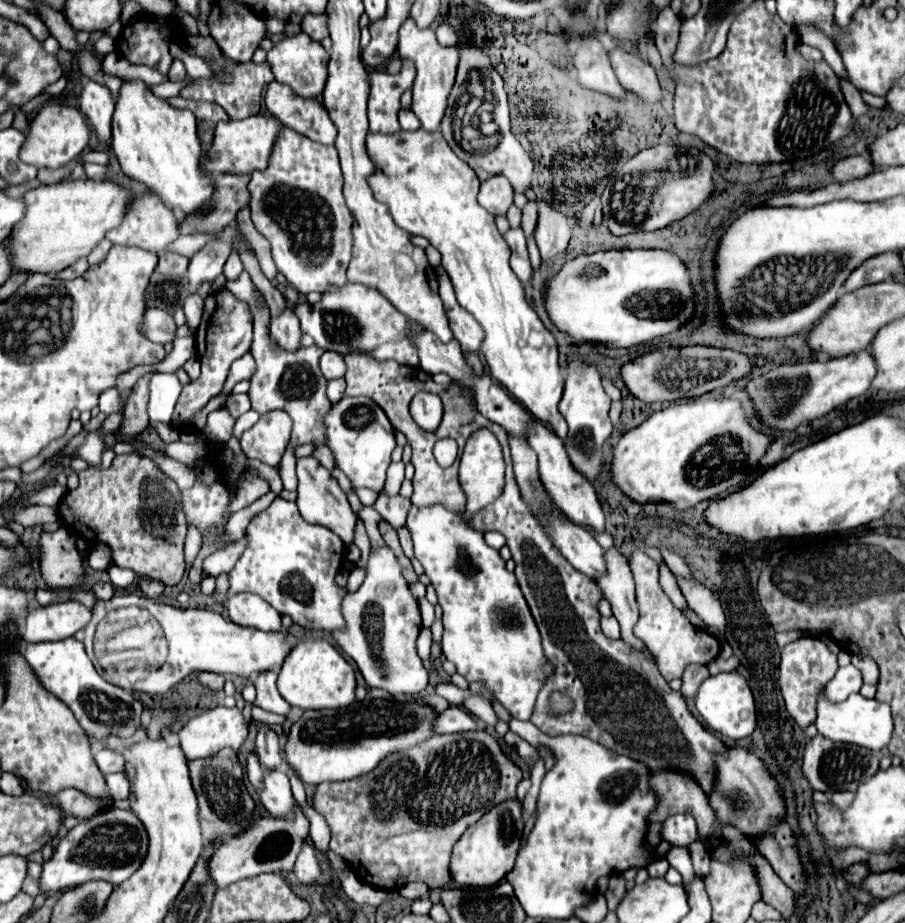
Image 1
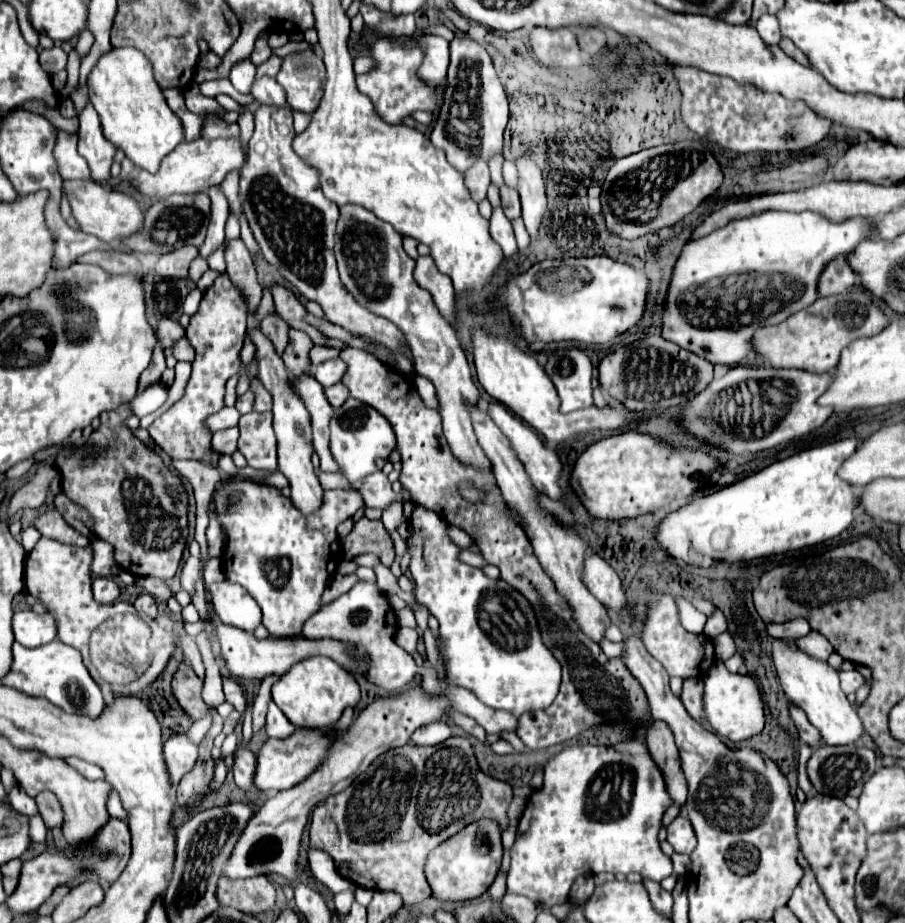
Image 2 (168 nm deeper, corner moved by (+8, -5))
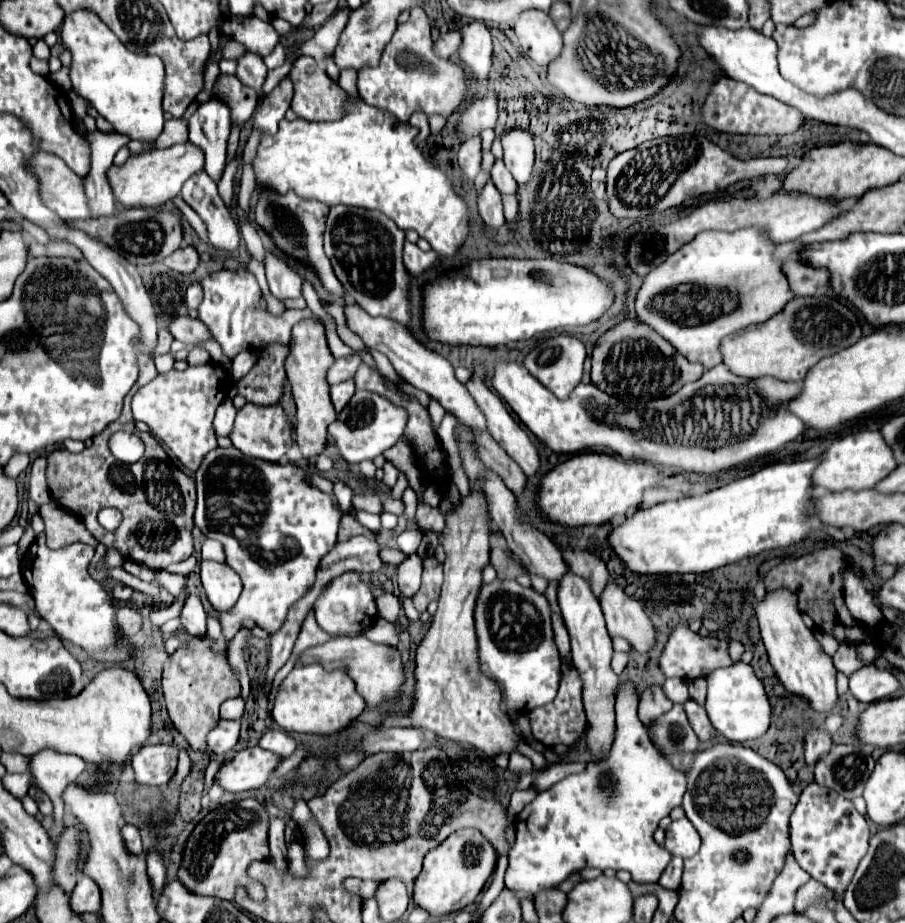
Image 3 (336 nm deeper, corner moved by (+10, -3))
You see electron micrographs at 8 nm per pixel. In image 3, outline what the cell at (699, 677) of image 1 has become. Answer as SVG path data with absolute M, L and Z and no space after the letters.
M688 700L688 702L684 704L684 708L686 708L688 720L690 720L694 732L698 734L700 742L702 742L702 744L710 742L710 740L714 738L714 728L712 728L712 724L710 724L710 720L708 720L708 716L706 716L704 706L696 704L694 700Z

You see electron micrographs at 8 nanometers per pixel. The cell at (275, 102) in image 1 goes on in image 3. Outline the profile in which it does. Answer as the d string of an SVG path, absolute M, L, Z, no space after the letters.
M244 54L238 58L236 64L236 76L242 84L254 88L254 90L262 90L262 82L266 80L266 64L262 62L260 56L256 54Z

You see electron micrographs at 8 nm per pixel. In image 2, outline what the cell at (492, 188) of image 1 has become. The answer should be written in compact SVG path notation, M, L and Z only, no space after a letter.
M476 162L472 170L464 172L464 182L466 188L470 190L470 196L474 202L482 202L486 198L488 186L490 186L490 170L486 162Z

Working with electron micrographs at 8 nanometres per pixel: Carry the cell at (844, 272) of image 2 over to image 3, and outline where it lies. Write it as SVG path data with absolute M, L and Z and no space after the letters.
M786 260L782 264L782 274L788 278L796 296L814 296L818 288L828 286L826 270L814 270L812 266L798 260Z

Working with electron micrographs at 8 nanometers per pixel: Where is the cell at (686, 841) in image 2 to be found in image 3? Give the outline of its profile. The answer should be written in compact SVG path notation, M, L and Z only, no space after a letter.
M688 818L674 820L666 828L664 848L672 856L680 856L680 858L692 858L700 850L700 836Z

